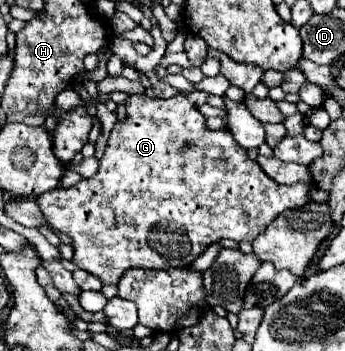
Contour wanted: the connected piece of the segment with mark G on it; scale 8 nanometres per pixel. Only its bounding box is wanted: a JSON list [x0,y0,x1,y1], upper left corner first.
[37,94,311,284]

